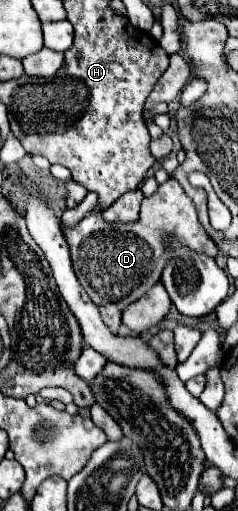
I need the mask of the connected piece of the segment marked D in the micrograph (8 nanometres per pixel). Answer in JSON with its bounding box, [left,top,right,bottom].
[64,178,218,334]

